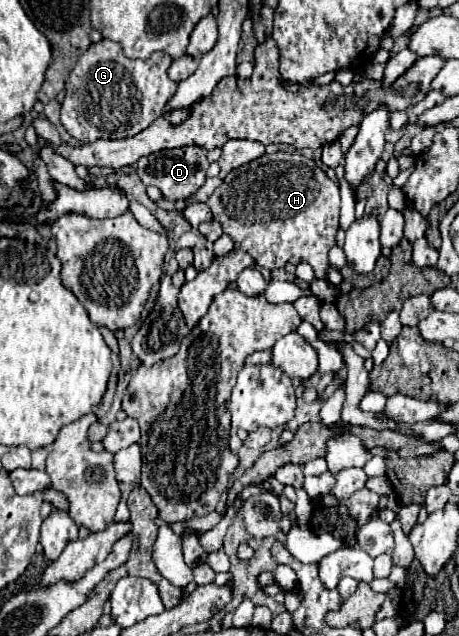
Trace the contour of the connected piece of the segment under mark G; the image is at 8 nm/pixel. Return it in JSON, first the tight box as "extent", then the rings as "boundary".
{"extent":[60,40,178,142],"boundary":[[[114,40],[90,44],[66,82],[66,98],[60,112],[62,126],[80,142],[136,136],[166,112],[166,104],[176,92],[178,84],[166,74],[170,64],[172,58],[164,52],[154,52],[148,60],[140,60],[126,58]]]}

